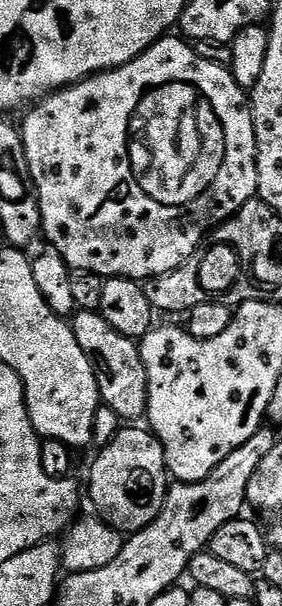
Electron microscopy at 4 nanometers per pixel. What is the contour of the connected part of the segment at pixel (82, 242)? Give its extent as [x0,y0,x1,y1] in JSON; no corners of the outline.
[19,34,259,282]

